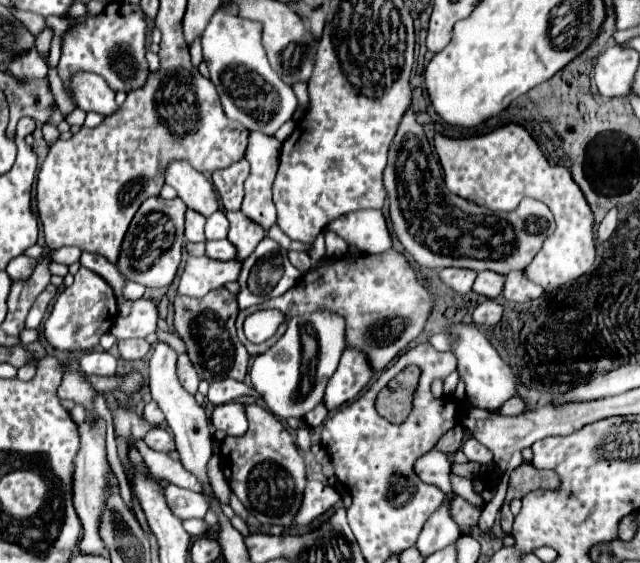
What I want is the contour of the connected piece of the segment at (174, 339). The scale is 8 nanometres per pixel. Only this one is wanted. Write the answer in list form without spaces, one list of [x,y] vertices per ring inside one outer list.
[[[157,329],[157,336],[160,341],[167,343],[178,354],[186,353],[186,346],[176,335],[169,334],[160,329]]]

